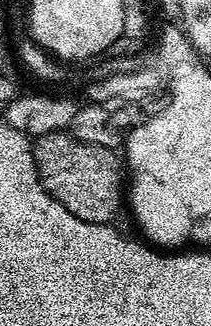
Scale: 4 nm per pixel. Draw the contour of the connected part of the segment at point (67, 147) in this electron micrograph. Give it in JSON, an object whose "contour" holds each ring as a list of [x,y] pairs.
{"contour":[[[67,131],[34,138],[33,148],[39,182],[65,211],[73,211],[85,223],[106,225],[116,220],[119,204],[125,201],[125,165],[115,149],[81,143]]]}

